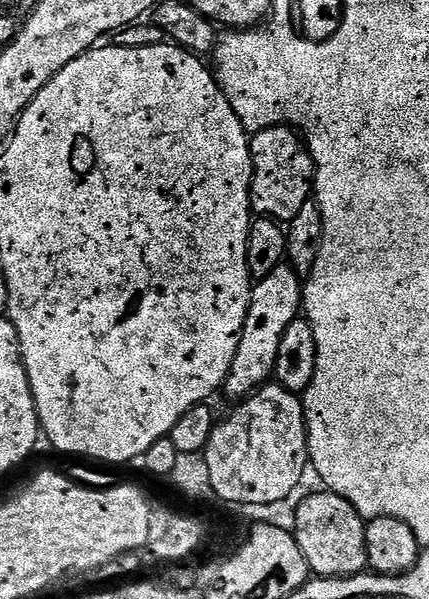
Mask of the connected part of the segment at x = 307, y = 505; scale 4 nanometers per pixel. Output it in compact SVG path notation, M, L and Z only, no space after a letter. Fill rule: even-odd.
M327 490L312 492L296 508L294 535L308 563L309 573L318 576L358 576L368 568L365 517L346 498Z

